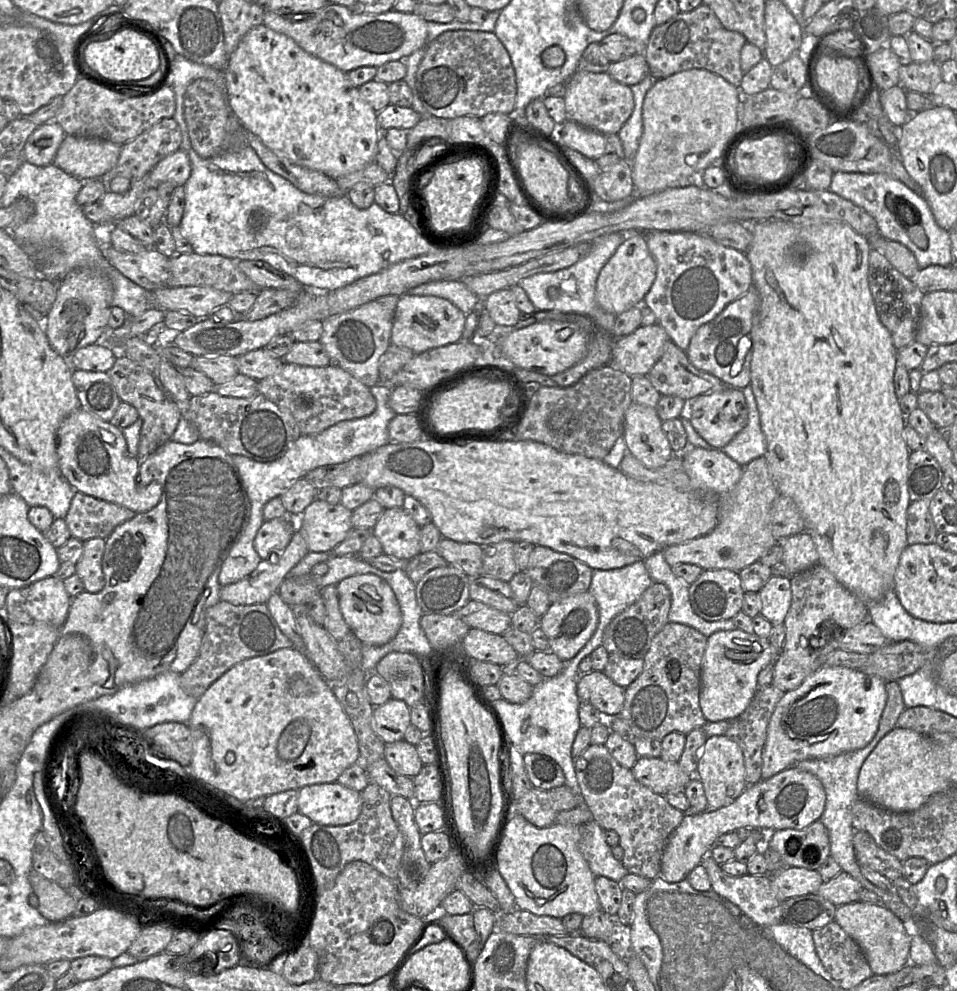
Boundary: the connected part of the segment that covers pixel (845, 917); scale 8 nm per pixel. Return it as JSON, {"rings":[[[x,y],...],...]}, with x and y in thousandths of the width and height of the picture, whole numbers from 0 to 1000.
{"rings":[[[900,909],[876,914],[871,929],[898,954],[913,984],[936,982],[950,972],[952,946],[930,918]]]}

